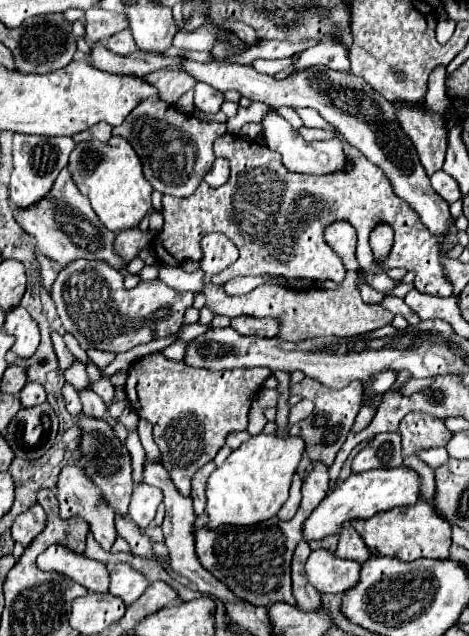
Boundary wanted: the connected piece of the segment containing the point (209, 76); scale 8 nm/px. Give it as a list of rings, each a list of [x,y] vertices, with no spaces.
[[[183,61],[183,69],[195,77],[197,81],[203,81],[217,91],[235,89],[242,96],[249,98],[252,102],[261,102],[271,105],[275,109],[283,105],[291,105],[283,95],[283,79],[275,79],[273,76],[257,73],[249,65],[235,65],[235,63],[197,63],[197,61]]]

